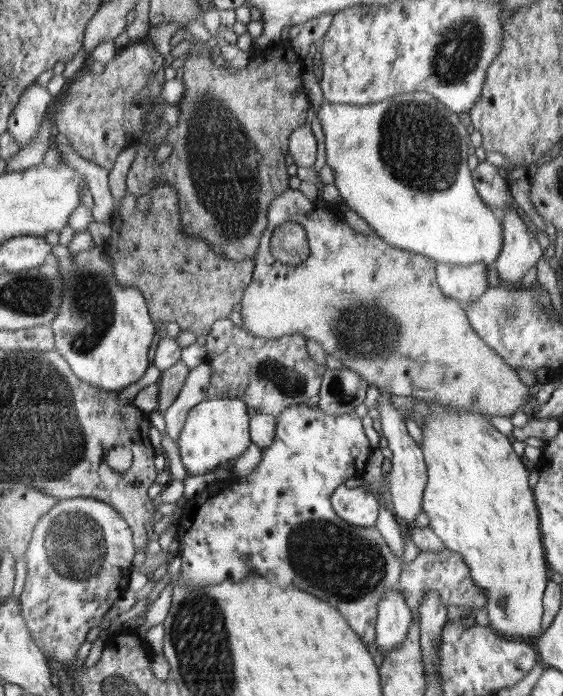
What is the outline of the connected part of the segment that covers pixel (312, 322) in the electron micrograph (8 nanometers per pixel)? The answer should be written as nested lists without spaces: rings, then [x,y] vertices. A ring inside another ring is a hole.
[[[287,190],[267,208],[267,230],[253,258],[255,270],[251,286],[247,286],[239,310],[243,330],[259,338],[285,338],[287,334],[303,334],[305,340],[319,342],[325,354],[337,358],[343,366],[357,372],[369,386],[389,392],[391,396],[409,396],[421,402],[479,412],[483,416],[507,416],[523,410],[529,388],[521,384],[515,370],[487,346],[471,328],[463,306],[439,292],[435,280],[435,262],[423,254],[393,248],[375,234],[361,234],[347,226],[325,200],[307,200],[299,190]],[[291,222],[307,232],[309,258],[299,268],[283,266],[269,254],[269,238],[275,228]]]

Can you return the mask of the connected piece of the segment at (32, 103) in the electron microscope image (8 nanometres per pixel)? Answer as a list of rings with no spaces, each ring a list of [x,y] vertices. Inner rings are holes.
[[[29,86],[19,102],[15,104],[15,110],[11,112],[9,120],[7,120],[7,132],[13,136],[13,140],[17,142],[19,150],[31,142],[31,138],[35,138],[35,134],[41,128],[41,122],[47,114],[47,110],[53,104],[53,96],[49,96],[47,88],[43,86]]]

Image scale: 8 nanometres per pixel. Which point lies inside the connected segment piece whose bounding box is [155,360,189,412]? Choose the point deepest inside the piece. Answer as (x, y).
(171, 381)

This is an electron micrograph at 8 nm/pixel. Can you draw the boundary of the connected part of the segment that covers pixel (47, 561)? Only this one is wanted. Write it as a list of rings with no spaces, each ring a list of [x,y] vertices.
[[[71,498],[71,500],[59,500],[41,520],[39,524],[35,526],[33,530],[33,536],[31,536],[31,544],[29,544],[29,552],[25,552],[25,560],[27,560],[27,576],[25,576],[25,584],[23,584],[23,590],[19,594],[19,600],[23,602],[23,618],[25,618],[25,626],[31,634],[31,640],[35,642],[35,646],[39,646],[39,650],[43,652],[45,658],[55,658],[57,662],[61,664],[71,664],[75,660],[75,654],[77,654],[77,648],[85,642],[85,634],[95,628],[103,614],[109,610],[109,606],[119,600],[119,596],[123,594],[123,590],[127,588],[127,582],[129,582],[129,566],[131,566],[131,560],[133,560],[133,544],[135,544],[135,538],[133,538],[133,530],[131,526],[127,524],[127,520],[113,508],[109,506],[107,502],[101,502],[101,500],[95,500],[95,498]]]

